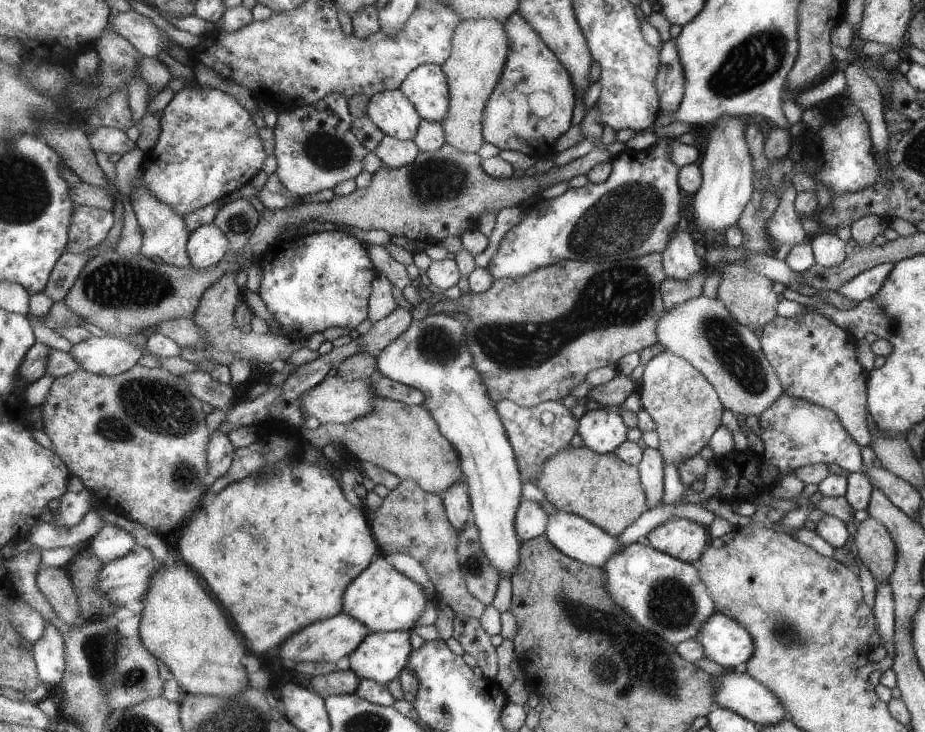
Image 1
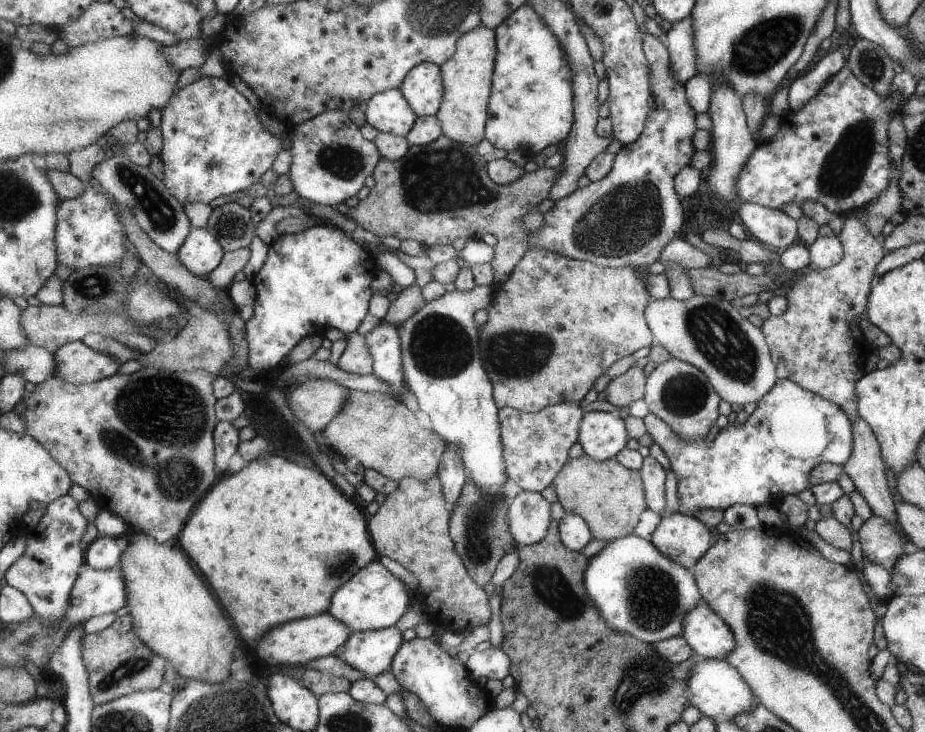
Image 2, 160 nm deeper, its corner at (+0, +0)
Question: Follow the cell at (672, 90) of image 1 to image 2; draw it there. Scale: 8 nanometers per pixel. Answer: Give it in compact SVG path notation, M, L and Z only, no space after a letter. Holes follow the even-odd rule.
M689 16L674 22L665 33L672 75L682 85L695 74L695 49L693 46L692 18Z

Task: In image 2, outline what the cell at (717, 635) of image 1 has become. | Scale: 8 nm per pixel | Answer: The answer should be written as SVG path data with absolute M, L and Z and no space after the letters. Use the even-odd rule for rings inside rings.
M703 601L684 616L680 635L696 658L724 659L736 648L731 627Z

